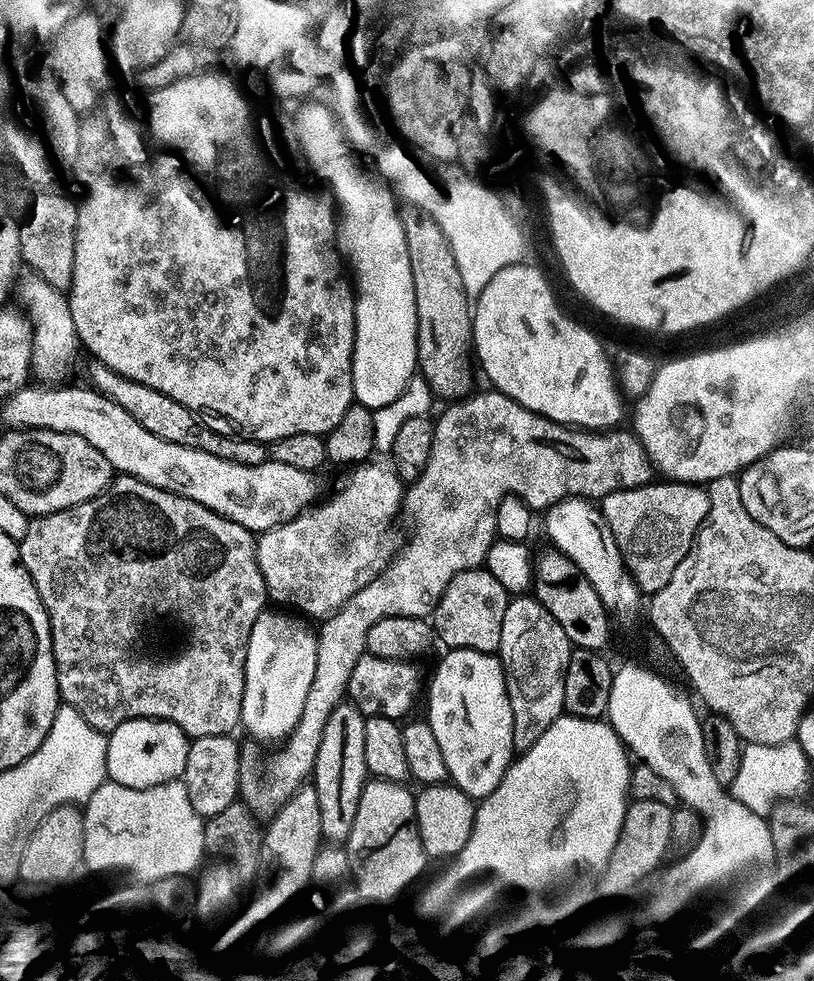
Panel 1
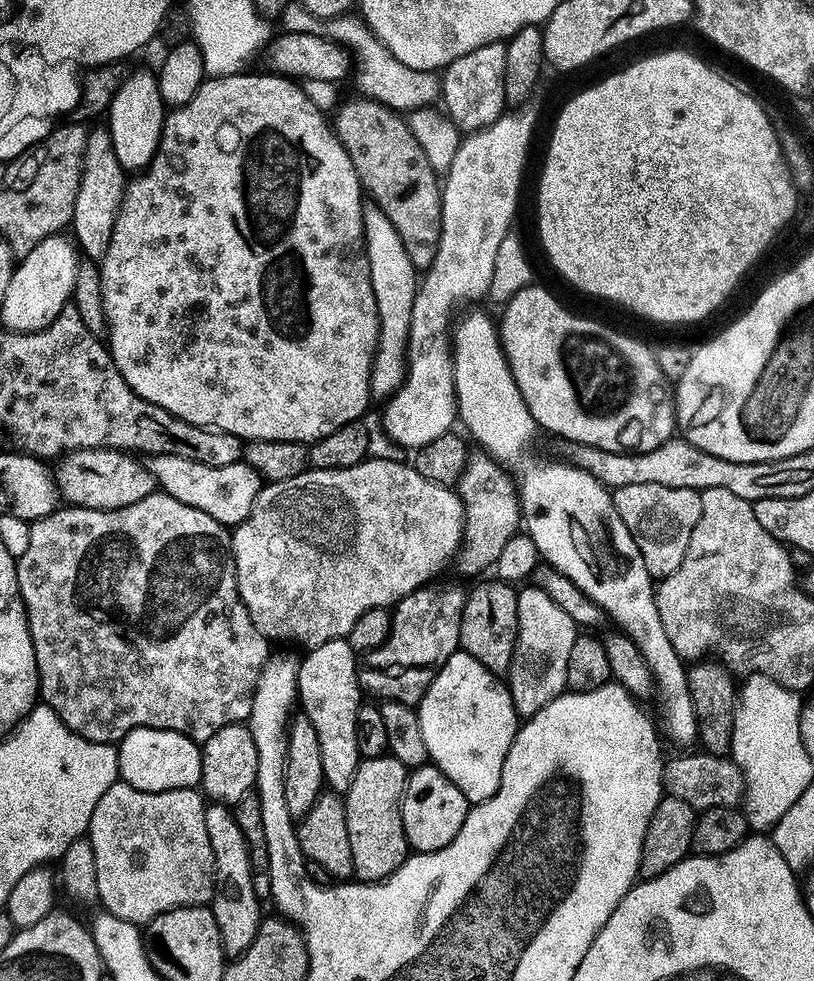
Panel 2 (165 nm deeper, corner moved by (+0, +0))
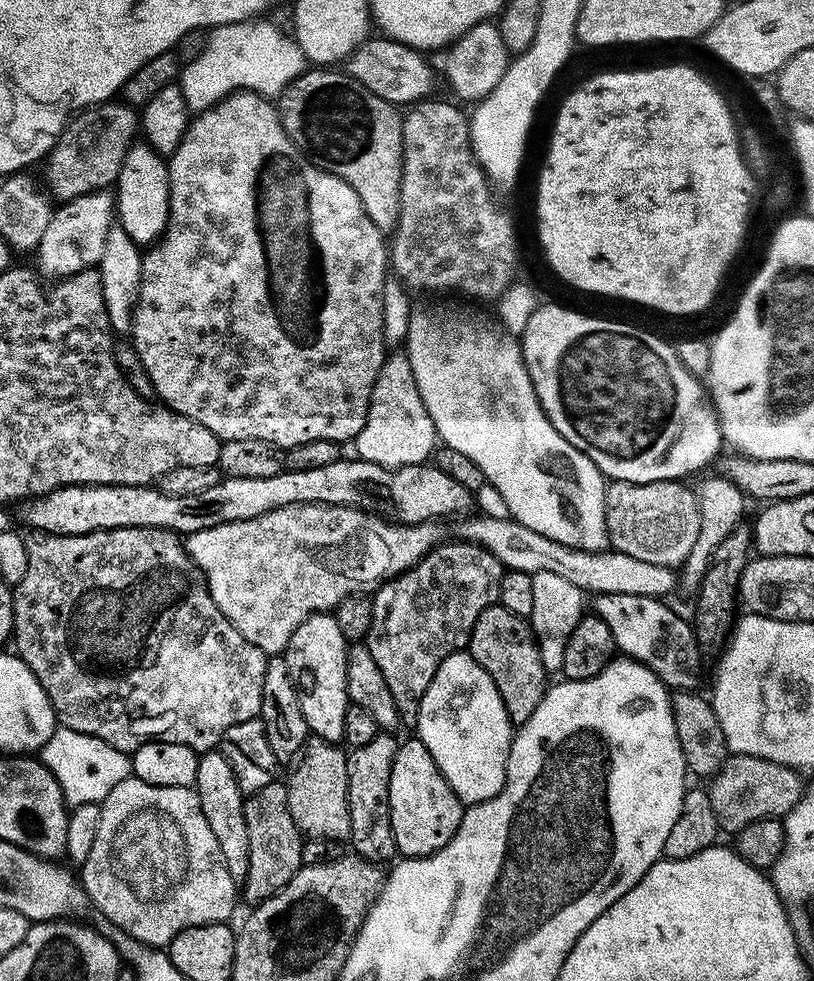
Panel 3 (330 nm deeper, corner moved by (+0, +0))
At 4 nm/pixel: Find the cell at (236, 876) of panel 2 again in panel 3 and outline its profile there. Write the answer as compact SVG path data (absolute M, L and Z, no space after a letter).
M213 750L199 757L194 791L198 794L202 814L206 822L210 822L210 831L222 850L222 858L230 874L242 878L248 873L248 847L250 846L250 834L246 834L246 818L244 817L246 796L240 791L238 780L234 778L230 762L225 758L223 751Z

